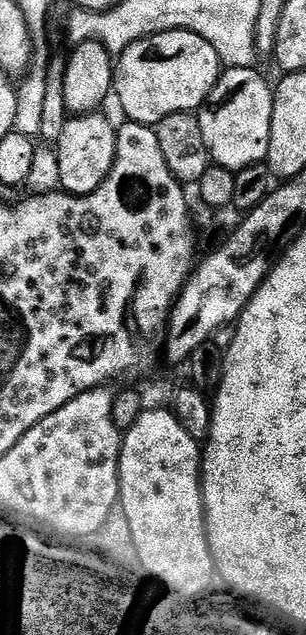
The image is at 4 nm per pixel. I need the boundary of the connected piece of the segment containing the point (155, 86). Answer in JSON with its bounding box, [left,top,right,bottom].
[115,32,223,126]

